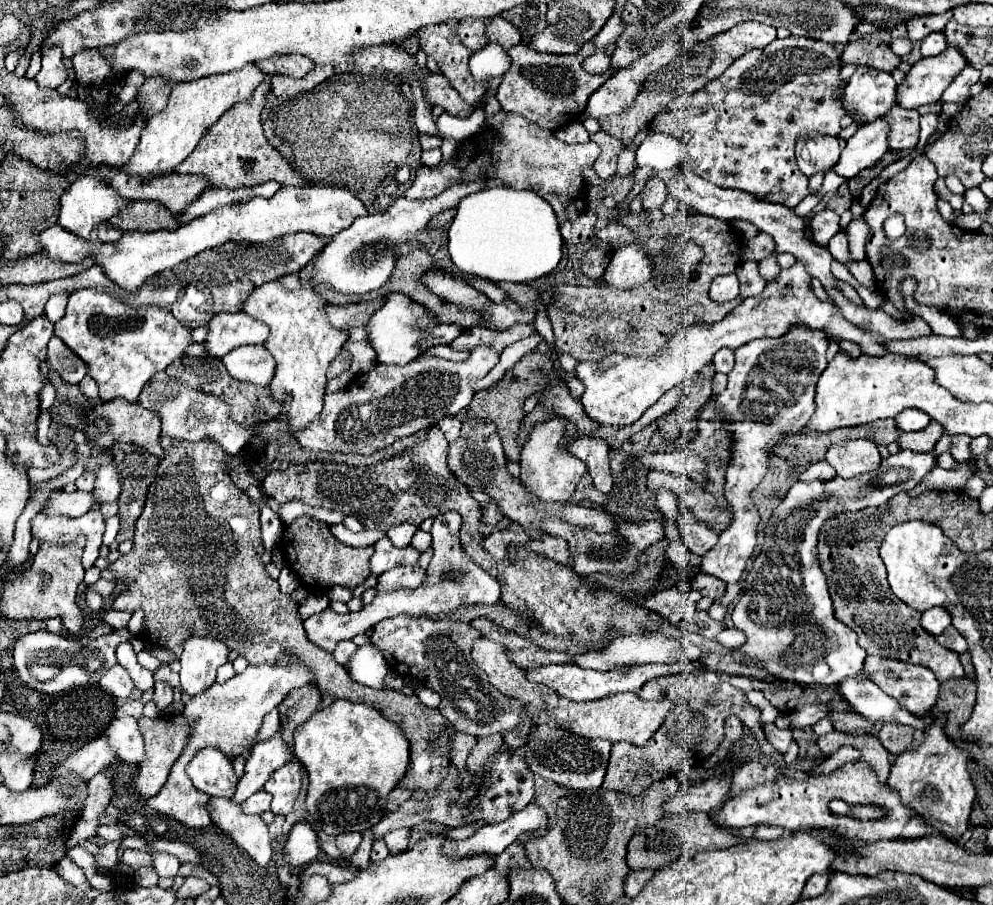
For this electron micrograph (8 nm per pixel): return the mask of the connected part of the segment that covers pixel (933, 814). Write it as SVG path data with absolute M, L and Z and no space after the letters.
M934 717L924 731L924 741L916 749L904 751L896 757L888 785L896 789L902 801L906 801L906 805L910 805L918 815L926 817L942 835L948 839L960 839L960 835L968 829L976 789L968 773L968 753L952 743L942 729L944 725L946 717Z

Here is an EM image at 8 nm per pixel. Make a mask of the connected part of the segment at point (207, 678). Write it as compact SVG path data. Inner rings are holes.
M190 637L180 655L180 685L188 695L204 693L214 681L220 665L228 663L230 649L212 637Z

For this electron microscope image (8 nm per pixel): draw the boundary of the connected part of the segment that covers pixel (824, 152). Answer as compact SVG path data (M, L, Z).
M808 135L800 137L796 145L796 159L802 173L808 177L816 171L828 171L840 157L838 139L832 135Z

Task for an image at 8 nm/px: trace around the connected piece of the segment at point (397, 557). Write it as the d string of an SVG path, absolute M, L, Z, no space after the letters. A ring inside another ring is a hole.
M382 537L380 541L376 541L374 549L376 551L374 551L372 561L370 561L370 571L374 575L382 575L384 571L390 571L398 565L416 565L416 561L420 557L420 551L414 549L412 545L398 549L390 543L388 537Z

